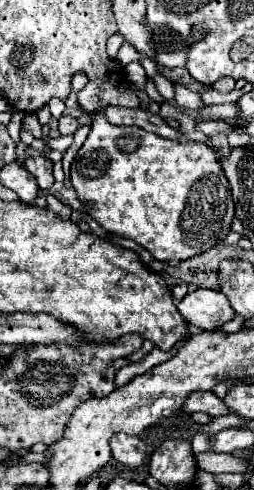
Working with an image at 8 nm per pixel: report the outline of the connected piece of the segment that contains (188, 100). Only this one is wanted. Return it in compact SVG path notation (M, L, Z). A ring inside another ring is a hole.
M174 84L174 88L176 88L176 104L180 108L184 108L184 110L198 110L200 106L204 106L196 92L190 92L188 88L184 88L180 84Z

